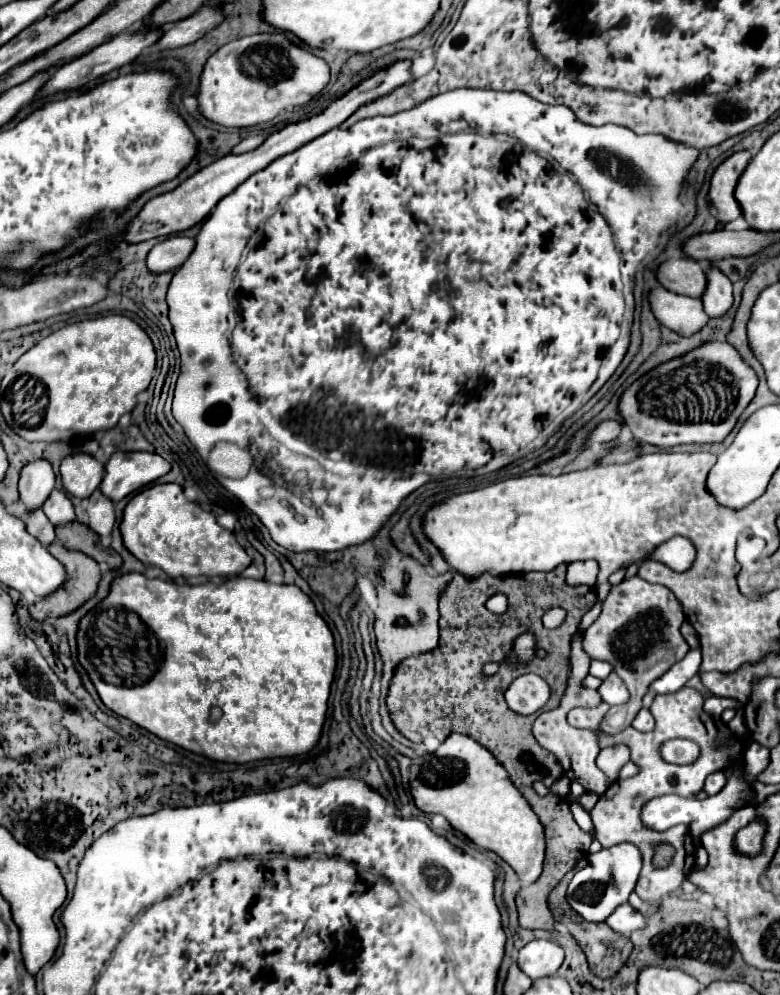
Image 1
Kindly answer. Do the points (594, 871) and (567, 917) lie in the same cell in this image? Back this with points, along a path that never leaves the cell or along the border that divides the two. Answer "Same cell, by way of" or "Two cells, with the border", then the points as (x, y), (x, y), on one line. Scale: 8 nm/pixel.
Two cells, with the border (586, 859), (587, 864), (575, 872), (568, 885), (567, 902), (586, 921), (592, 923), (606, 922)

